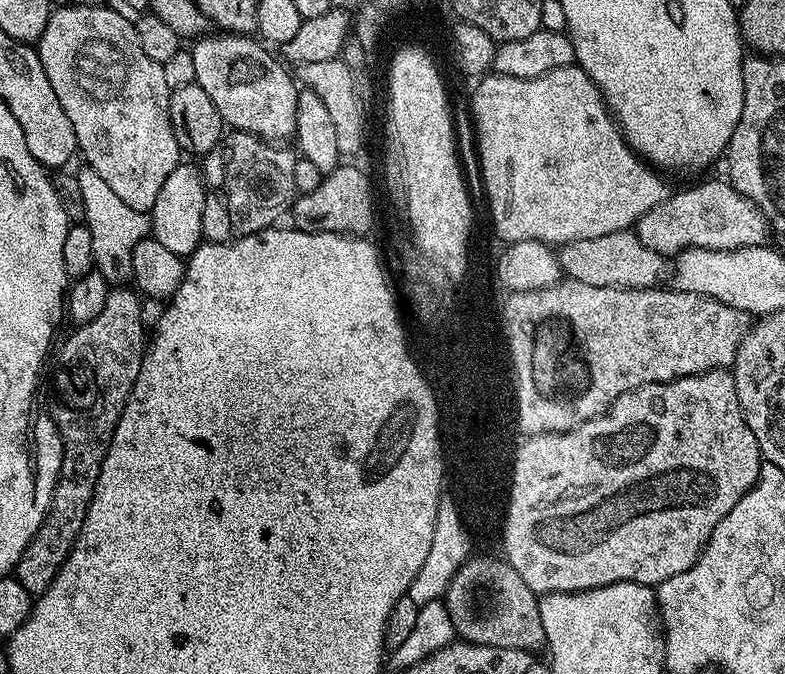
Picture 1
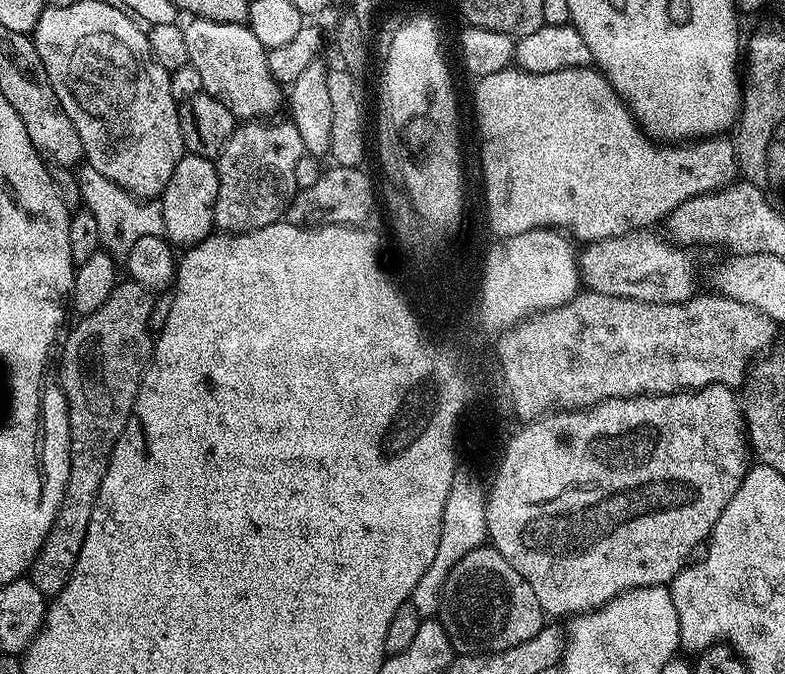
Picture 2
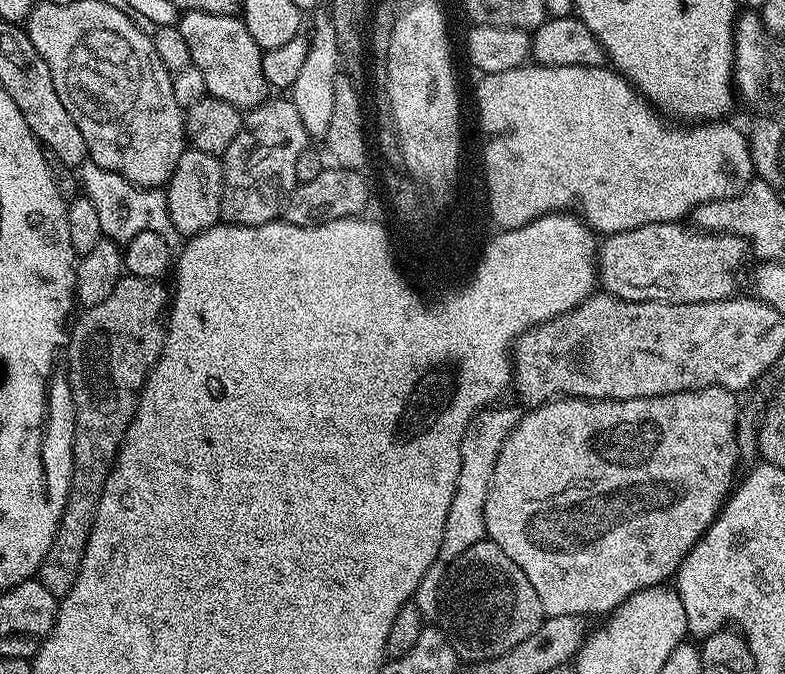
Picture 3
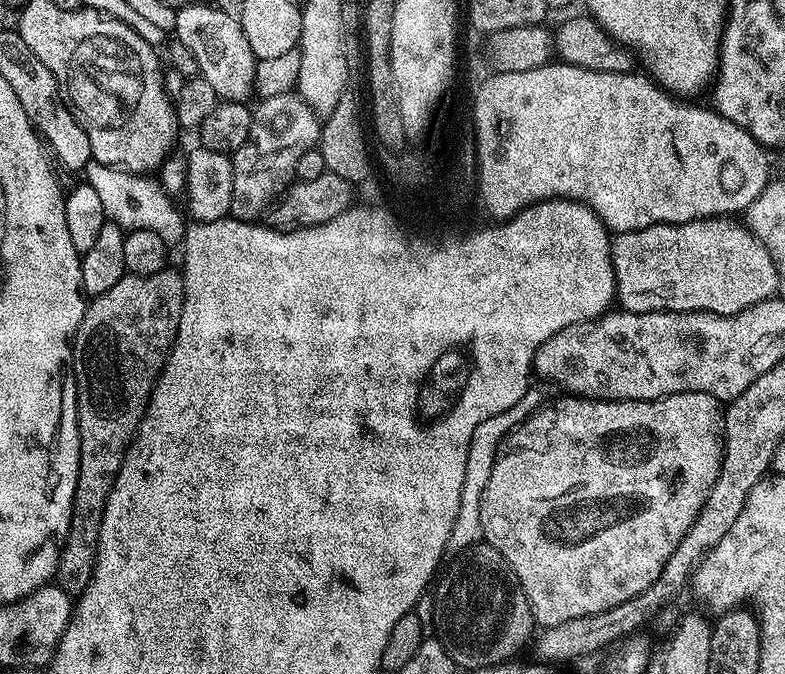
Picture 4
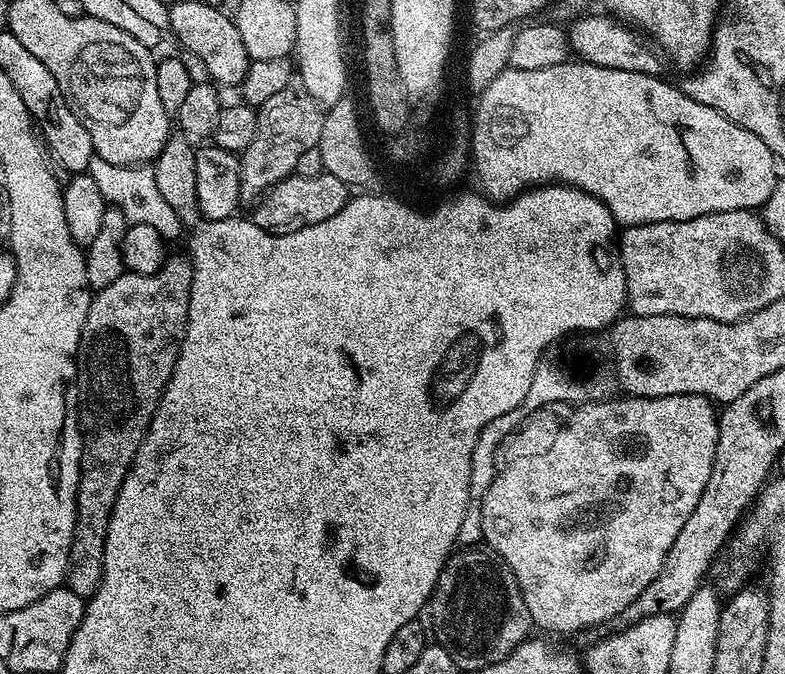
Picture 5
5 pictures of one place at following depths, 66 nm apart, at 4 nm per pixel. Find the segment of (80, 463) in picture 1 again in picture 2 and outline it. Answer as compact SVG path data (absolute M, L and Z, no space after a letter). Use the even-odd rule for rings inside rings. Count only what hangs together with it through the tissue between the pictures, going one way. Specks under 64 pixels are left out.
M131 278L117 283L116 288L89 316L80 316L73 326L68 341L64 344L64 357L60 360L60 384L64 387L62 399L68 403L68 433L70 434L70 474L66 482L66 490L62 502L58 506L58 514L32 560L30 579L34 586L46 598L58 595L74 570L74 562L78 562L78 554L82 550L82 542L86 542L86 526L90 526L90 514L94 510L94 502L98 498L98 490L102 486L102 478L106 474L106 466L110 462L112 447L122 434L126 422L132 413L132 407L138 394L140 377L143 376L148 361L152 358L153 333L148 333L148 319L152 316L153 297L142 294L139 284Z

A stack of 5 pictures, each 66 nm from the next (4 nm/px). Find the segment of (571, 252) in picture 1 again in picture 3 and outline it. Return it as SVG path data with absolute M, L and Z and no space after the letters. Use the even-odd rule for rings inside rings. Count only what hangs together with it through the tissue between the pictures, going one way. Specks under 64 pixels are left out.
M673 222L671 224L647 224L646 226L638 226L634 230L605 235L598 244L599 287L609 296L617 296L620 300L633 300L634 302L650 302L653 300L654 302L666 302L667 304L689 304L690 302L710 302L711 300L729 299L735 293L732 291L736 288L736 271L739 270L740 263L744 260L744 252L746 253L745 241L738 239L737 236L726 236L714 232L701 232L699 230L687 232L683 226L684 224L680 222Z

